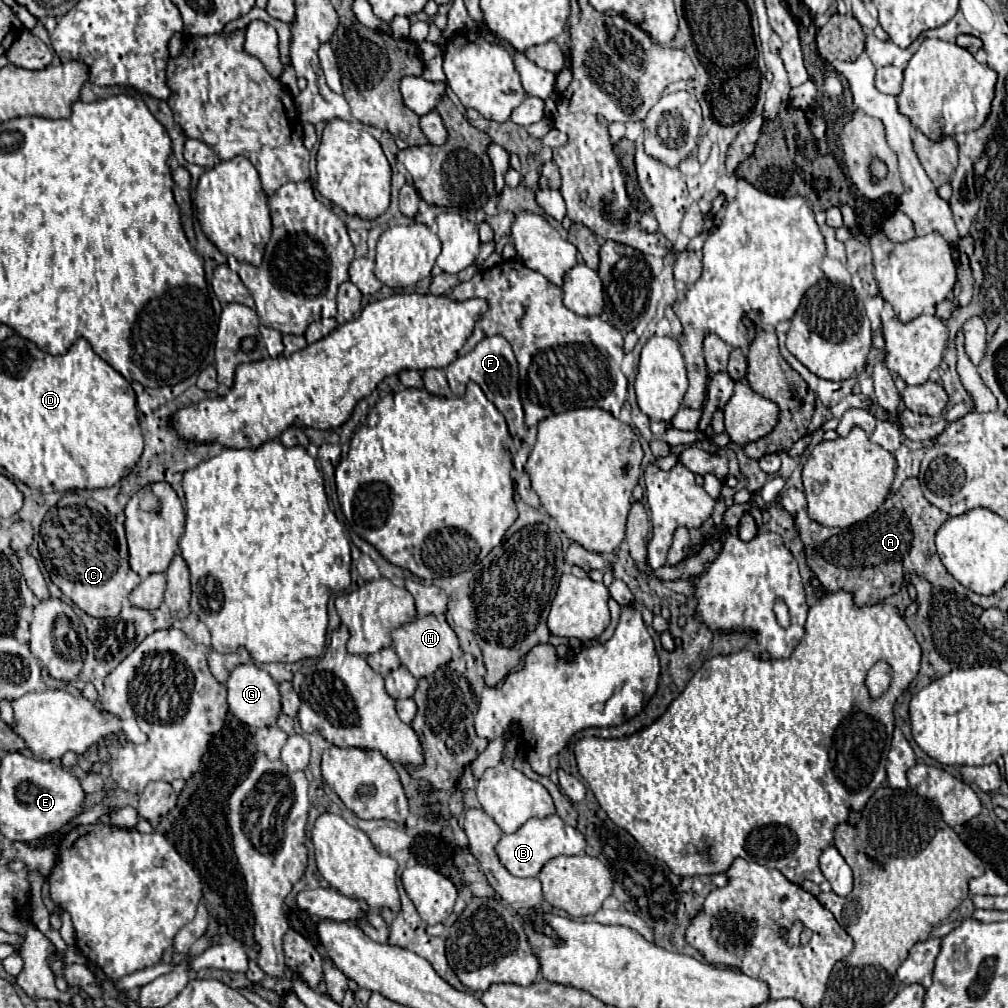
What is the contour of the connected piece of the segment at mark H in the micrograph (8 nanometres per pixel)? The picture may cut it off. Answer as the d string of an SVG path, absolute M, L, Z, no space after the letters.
M445 614L417 615L415 621L393 629L391 639L393 639L393 649L401 659L401 665L405 665L417 679L427 677L447 661L463 656L458 637L446 621Z

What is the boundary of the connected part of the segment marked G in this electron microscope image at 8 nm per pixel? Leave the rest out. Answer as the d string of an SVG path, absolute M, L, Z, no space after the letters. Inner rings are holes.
M247 663L247 665L237 665L229 679L227 679L227 703L229 703L229 711L239 717L243 723L251 725L251 727L267 727L273 725L281 713L281 703L279 703L279 689L277 683L271 679L271 675L263 669L259 669L255 663Z

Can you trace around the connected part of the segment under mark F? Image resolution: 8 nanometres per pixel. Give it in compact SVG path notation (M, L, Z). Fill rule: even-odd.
M501 335L485 337L483 341L477 343L477 347L473 351L469 351L463 357L457 357L445 371L447 371L449 387L451 387L455 397L463 397L465 395L467 381L479 383L479 387L483 387L483 391L487 391L487 399L491 399L491 403L495 403L495 407L499 407L499 411L503 413L503 417L505 417L505 421L509 425L511 435L515 439L523 439L525 437L527 427L525 427L525 421L523 421L523 407L519 403L517 361L515 361L511 345Z

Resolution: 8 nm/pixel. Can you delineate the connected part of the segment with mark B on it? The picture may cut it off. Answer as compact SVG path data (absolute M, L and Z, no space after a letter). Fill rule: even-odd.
M557 813L545 819L529 819L519 831L511 835L503 835L497 843L499 861L507 867L507 871L515 877L537 877L543 865L559 855L581 855L587 847L583 833L571 825L567 825Z

